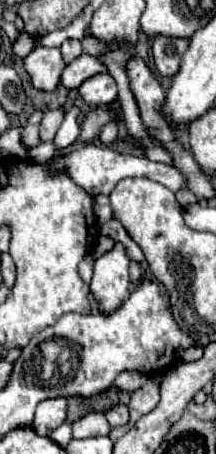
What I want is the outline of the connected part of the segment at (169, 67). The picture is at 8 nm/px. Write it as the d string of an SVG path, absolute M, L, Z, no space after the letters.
M156 36L152 54L156 70L162 76L174 76L180 66L180 58L186 52L190 40L188 38L168 38L168 36Z

